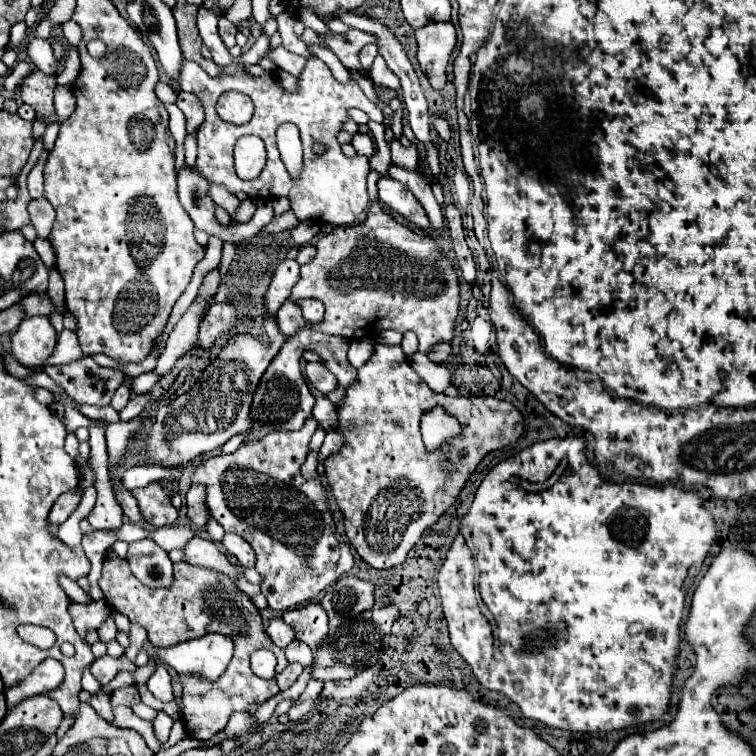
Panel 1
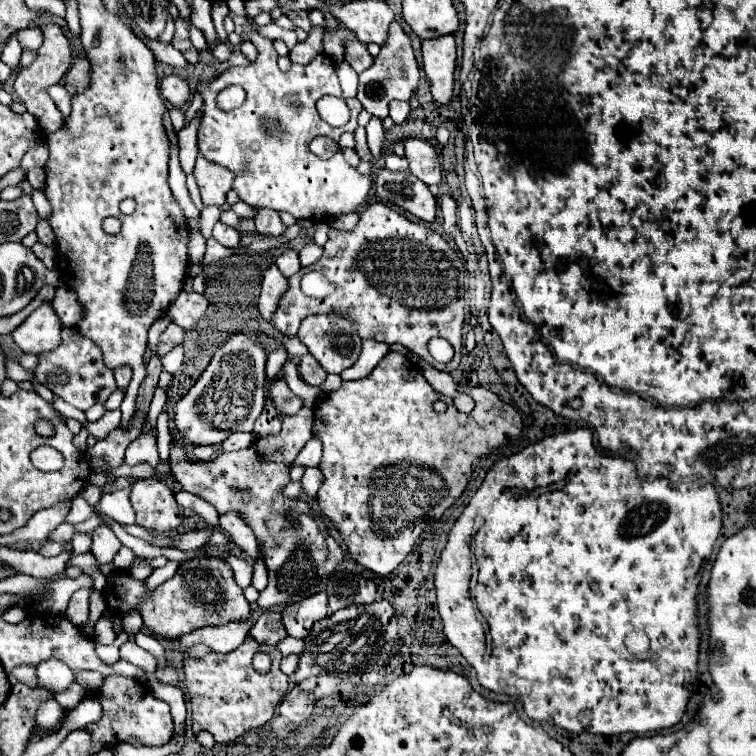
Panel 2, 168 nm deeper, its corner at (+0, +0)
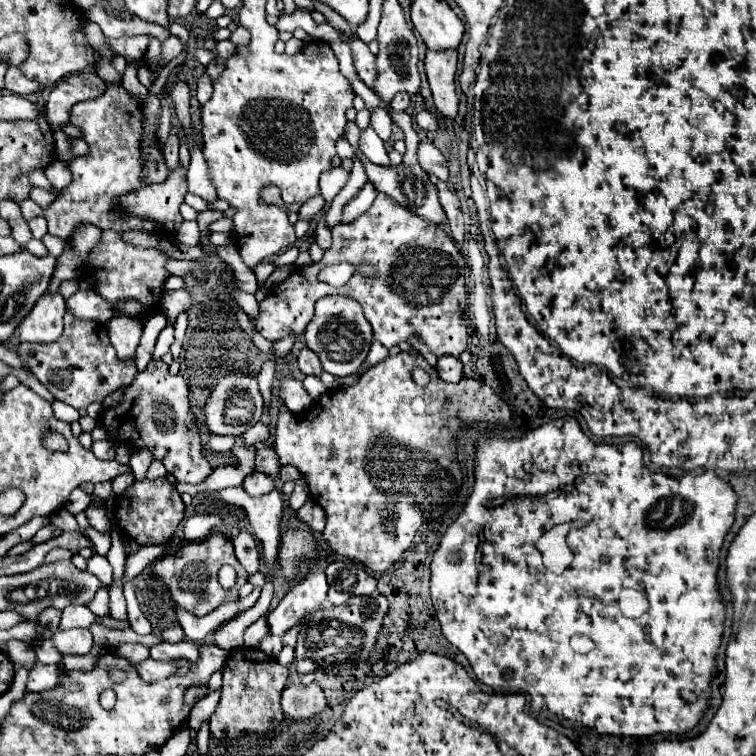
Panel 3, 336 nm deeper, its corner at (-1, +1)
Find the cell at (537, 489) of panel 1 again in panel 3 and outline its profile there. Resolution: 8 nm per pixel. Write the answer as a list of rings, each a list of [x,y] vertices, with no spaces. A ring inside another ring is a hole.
[[[563,417],[551,423],[539,425],[537,429],[531,429],[525,435],[515,437],[515,439],[501,439],[501,437],[487,437],[487,435],[477,437],[475,459],[473,459],[473,473],[475,473],[473,493],[463,513],[447,527],[433,555],[433,561],[429,565],[433,607],[435,607],[445,639],[469,659],[477,679],[495,689],[519,691],[519,693],[529,695],[533,711],[539,711],[545,707],[551,713],[561,715],[573,723],[579,723],[584,728],[595,729],[601,735],[625,735],[625,737],[651,737],[657,733],[681,735],[681,733],[691,731],[701,721],[711,701],[711,679],[715,673],[715,657],[721,645],[723,625],[725,625],[725,605],[723,605],[723,597],[719,593],[719,581],[717,581],[719,551],[721,551],[725,535],[735,523],[737,495],[733,487],[729,485],[729,481],[717,477],[715,471],[703,471],[701,475],[693,475],[693,479],[691,475],[683,475],[681,479],[675,479],[663,473],[649,471],[643,465],[643,449],[633,441],[623,443],[623,445],[593,445],[591,449],[589,445],[591,445],[589,437],[581,431],[575,417]],[[561,515],[583,519],[587,521],[587,525],[582,528],[571,528],[567,535],[567,543],[570,544],[570,549],[573,549],[575,561],[561,575],[553,575],[551,571],[543,567],[541,553],[533,545],[545,530],[550,530],[559,523],[557,517]],[[517,551],[523,551],[523,555],[527,555],[519,571],[515,571],[515,567],[509,565],[511,563],[509,559],[513,559],[513,553],[517,559]],[[623,589],[637,589],[645,593],[647,611],[641,617],[633,619],[621,613],[617,599]],[[507,591],[509,591],[509,597],[517,597],[517,615],[507,615],[507,603],[503,603],[503,599],[507,599]]]

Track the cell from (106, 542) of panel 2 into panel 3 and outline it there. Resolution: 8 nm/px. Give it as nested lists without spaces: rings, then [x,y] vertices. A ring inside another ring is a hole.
[[[89,505],[85,509],[85,515],[87,515],[87,521],[93,529],[105,533],[105,531],[111,531],[111,519],[107,515],[107,505]]]

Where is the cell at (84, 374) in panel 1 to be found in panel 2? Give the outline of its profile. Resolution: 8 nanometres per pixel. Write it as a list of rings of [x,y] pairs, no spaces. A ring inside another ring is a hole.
[[[62,328],[62,344],[52,352],[40,354],[38,358],[40,362],[34,370],[38,382],[78,410],[88,410],[98,402],[104,404],[108,396],[116,390],[114,372],[104,366],[100,348],[74,328]]]

